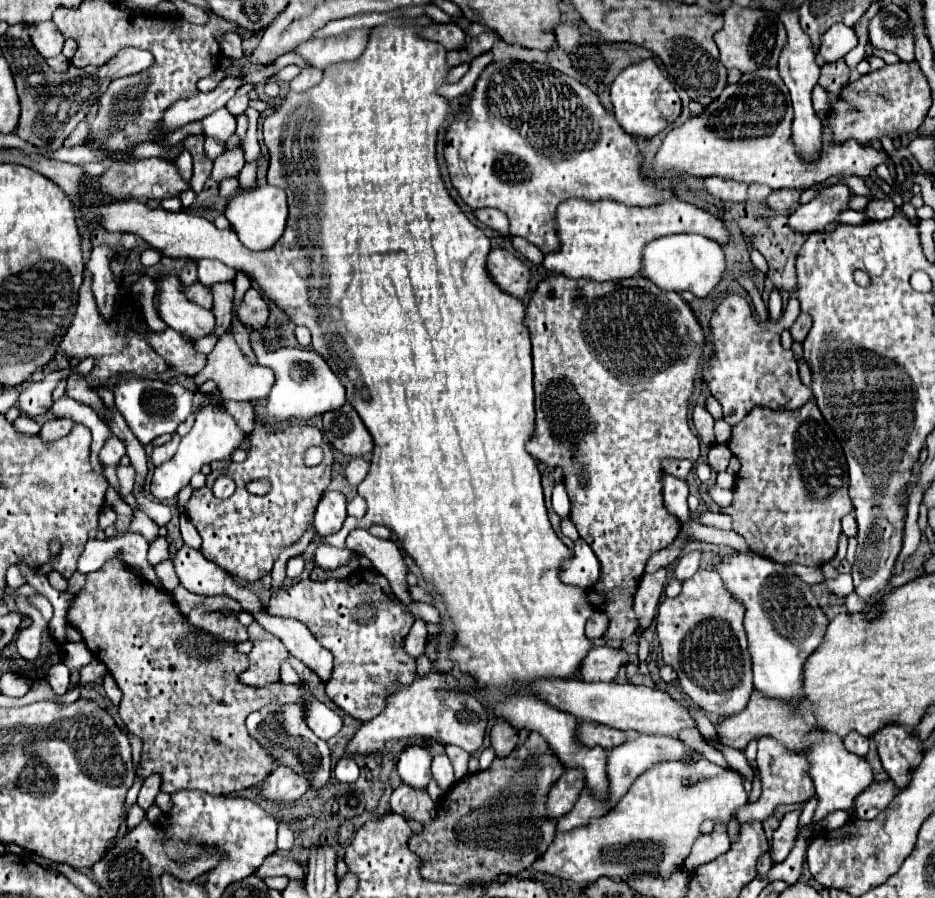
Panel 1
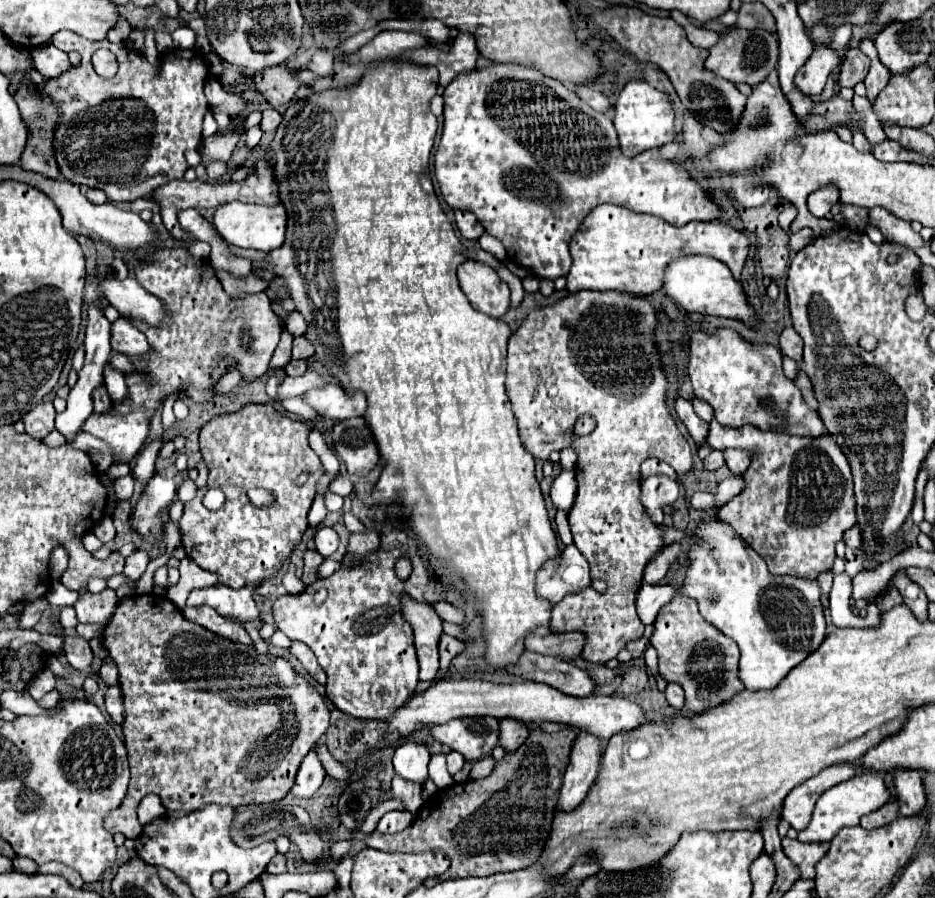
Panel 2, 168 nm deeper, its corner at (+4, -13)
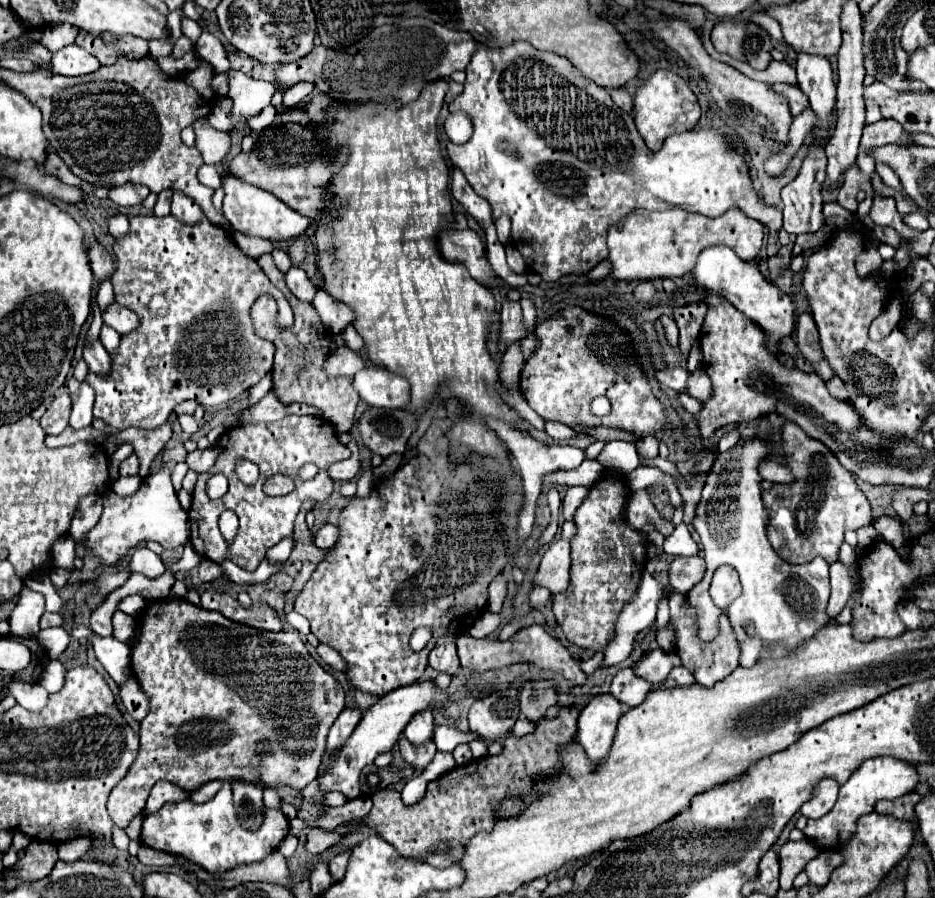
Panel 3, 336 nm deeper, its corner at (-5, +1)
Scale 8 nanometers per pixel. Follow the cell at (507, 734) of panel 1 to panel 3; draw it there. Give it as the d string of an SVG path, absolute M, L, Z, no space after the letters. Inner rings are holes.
M533 680L525 688L521 688L519 694L519 706L521 706L521 718L529 722L539 722L547 708L557 702L557 692L553 688L553 682L545 680Z

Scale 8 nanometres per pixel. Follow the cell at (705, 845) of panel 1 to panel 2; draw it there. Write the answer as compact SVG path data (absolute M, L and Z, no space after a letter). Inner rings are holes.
M836 764L820 774L812 776L808 782L802 782L784 798L784 808L782 808L782 818L796 830L804 830L810 824L816 800L830 790L832 786L850 780L856 774L856 766L852 764Z

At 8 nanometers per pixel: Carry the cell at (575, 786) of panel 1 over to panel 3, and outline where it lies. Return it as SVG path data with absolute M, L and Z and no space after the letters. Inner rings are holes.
M611 694L595 696L579 714L577 742L585 750L593 766L605 762L611 752L617 722L621 718L621 702Z

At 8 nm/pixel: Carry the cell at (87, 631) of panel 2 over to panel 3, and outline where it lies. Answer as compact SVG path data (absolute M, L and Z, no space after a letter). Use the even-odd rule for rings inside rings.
M117 610L113 614L113 636L121 642L127 642L133 636L135 630L135 620L131 616L127 616L125 612Z

